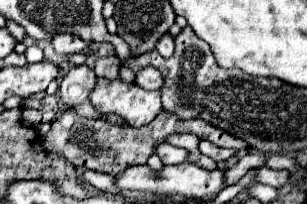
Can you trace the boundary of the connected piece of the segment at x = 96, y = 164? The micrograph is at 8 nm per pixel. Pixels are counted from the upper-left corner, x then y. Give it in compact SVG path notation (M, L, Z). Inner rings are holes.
M67 109L65 113L61 113L51 123L51 129L41 139L41 143L45 145L47 153L57 153L79 169L93 169L93 171L101 171L101 173L109 173L109 175L115 173L117 175L123 169L127 169L129 165L145 165L149 155L153 153L153 147L157 143L165 141L165 137L171 135L171 133L195 133L197 137L209 139L219 147L247 149L245 141L241 141L239 137L233 137L231 133L225 133L223 129L217 129L217 127L209 125L207 121L199 121L199 119L181 121L177 115L171 115L167 111L161 111L155 117L155 121L151 121L145 127L115 127L115 125L105 123L103 119L79 117L73 109Z

